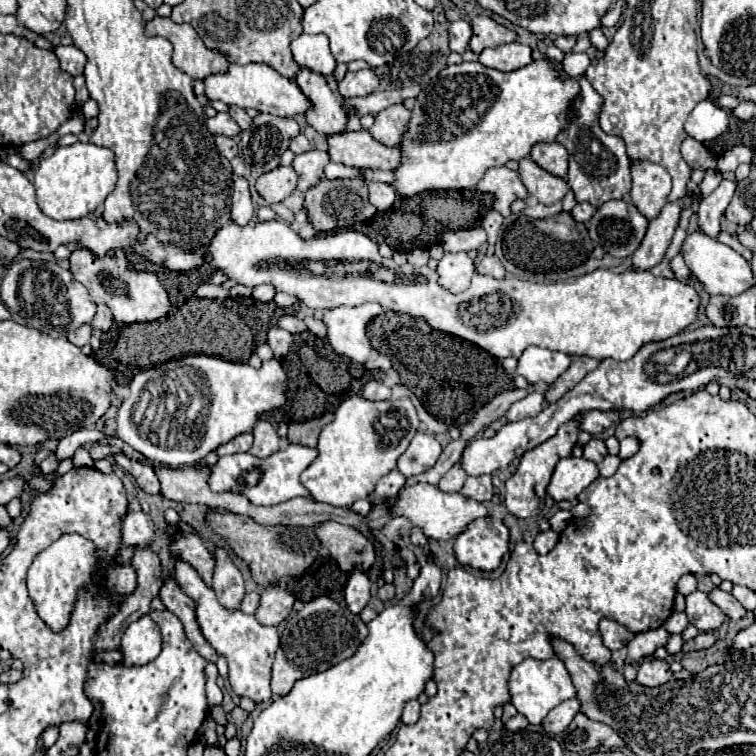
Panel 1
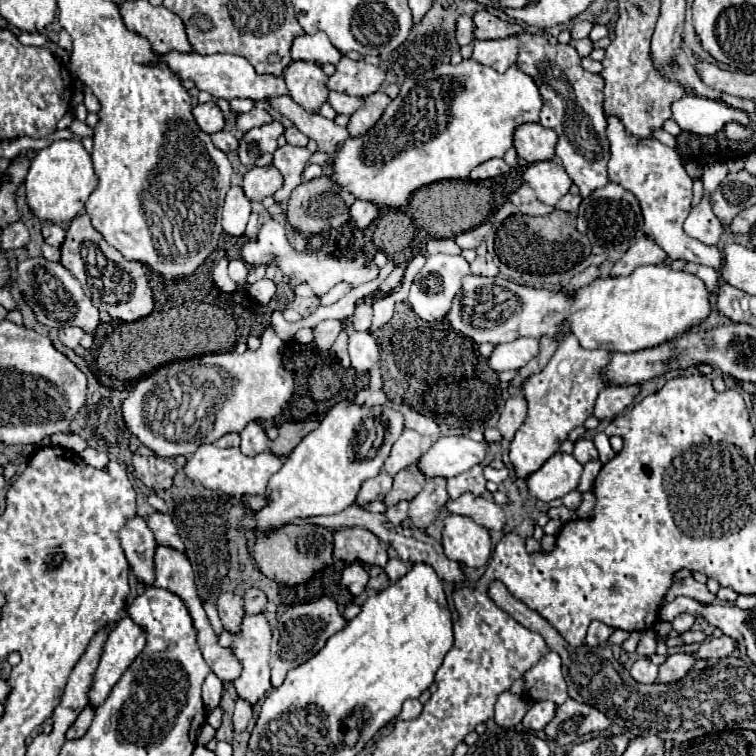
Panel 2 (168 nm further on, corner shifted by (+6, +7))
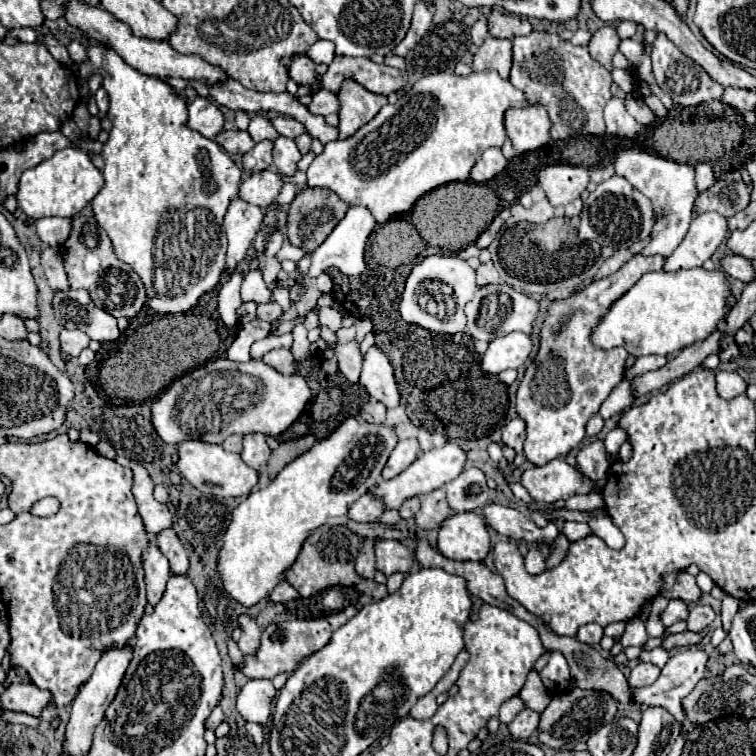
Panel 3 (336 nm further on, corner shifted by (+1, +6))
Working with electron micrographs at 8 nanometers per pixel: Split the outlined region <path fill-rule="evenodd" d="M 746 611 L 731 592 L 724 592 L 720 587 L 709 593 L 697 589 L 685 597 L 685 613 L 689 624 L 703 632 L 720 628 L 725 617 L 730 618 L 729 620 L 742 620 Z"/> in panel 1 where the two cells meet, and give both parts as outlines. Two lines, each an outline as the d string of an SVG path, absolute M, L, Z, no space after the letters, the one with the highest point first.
M720 587L708 593L709 598L724 612L729 620L742 620L746 616L746 608L732 596L731 592L724 592Z
M698 589L685 597L685 613L689 624L703 632L717 630L725 620L724 612L712 602L708 593Z

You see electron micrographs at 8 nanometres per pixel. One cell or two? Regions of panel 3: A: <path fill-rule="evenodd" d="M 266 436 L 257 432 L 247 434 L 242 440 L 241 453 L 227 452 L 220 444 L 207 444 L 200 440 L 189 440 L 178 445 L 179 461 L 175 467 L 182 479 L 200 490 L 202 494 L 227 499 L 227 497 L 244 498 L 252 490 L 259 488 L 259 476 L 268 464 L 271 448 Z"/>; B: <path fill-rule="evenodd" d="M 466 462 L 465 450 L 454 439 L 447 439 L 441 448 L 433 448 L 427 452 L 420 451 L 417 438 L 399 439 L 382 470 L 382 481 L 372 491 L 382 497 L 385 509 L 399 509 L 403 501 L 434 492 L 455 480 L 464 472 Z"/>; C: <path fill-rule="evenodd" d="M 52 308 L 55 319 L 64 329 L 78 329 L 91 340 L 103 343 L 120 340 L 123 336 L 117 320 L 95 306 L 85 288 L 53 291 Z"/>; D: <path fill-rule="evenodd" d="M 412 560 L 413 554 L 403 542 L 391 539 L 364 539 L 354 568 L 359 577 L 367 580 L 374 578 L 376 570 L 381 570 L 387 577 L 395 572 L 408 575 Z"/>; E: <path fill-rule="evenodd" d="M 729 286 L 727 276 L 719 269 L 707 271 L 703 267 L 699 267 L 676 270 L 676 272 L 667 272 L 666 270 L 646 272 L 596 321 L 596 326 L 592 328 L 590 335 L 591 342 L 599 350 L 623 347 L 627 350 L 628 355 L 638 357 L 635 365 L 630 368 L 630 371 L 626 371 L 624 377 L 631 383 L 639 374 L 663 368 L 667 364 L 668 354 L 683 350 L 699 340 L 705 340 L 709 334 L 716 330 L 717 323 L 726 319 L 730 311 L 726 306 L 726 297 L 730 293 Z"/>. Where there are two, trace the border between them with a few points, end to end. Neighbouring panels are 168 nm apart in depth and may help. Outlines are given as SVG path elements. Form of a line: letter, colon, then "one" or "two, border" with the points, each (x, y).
A: two, border (241, 453), (240, 456), (248, 465), (261, 472)
B: two, border (421, 452), (397, 475), (382, 481)
C: one
D: two, border (376, 540), (373, 545), (376, 569)
E: two, border (666, 356), (662, 354), (645, 354), (638, 357)

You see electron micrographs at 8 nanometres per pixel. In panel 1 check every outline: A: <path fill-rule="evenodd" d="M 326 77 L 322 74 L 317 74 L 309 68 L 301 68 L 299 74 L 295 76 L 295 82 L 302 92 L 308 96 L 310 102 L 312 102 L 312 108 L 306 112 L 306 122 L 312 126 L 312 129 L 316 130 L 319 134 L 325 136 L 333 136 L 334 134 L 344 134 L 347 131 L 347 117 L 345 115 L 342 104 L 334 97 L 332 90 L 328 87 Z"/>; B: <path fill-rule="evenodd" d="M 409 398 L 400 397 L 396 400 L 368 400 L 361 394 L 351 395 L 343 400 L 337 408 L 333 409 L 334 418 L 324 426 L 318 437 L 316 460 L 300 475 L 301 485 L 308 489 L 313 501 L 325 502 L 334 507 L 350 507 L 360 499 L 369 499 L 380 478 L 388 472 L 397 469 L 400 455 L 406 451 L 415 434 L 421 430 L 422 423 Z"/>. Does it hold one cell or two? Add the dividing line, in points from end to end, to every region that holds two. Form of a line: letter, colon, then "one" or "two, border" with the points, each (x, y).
A: one
B: one

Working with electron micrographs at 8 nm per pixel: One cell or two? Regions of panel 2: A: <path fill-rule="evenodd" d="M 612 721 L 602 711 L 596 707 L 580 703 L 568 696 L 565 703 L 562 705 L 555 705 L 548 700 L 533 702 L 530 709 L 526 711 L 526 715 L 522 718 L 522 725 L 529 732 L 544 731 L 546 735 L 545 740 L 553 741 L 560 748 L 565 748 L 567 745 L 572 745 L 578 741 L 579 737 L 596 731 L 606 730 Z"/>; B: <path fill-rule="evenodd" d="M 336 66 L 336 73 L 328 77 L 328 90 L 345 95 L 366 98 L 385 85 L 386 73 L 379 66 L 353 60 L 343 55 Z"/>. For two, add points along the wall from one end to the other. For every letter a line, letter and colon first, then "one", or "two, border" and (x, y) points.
A: two, border (557, 705), (553, 716), (543, 727), (543, 730)
B: one

